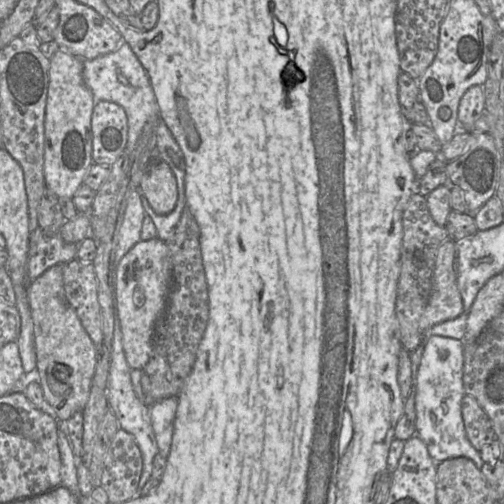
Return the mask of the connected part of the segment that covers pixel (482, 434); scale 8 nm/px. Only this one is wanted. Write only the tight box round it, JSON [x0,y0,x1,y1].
[461,397,497,450]

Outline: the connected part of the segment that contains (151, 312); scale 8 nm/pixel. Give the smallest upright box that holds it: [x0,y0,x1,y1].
[115,239,171,370]

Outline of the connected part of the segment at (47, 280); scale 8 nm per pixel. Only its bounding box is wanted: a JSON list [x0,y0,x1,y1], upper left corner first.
[28,264,97,422]

